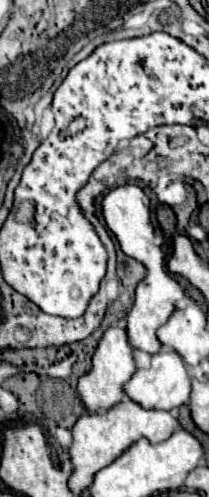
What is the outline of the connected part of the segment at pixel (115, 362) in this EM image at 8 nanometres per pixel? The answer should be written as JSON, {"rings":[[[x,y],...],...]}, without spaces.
{"rings":[[[110,326],[98,342],[98,348],[92,356],[90,372],[80,376],[80,380],[78,380],[78,394],[82,398],[84,408],[88,412],[96,412],[96,410],[108,410],[114,404],[118,404],[124,398],[122,386],[132,378],[134,372],[136,372],[136,364],[132,358],[132,346],[128,344],[126,330],[118,328],[118,326]]]}

